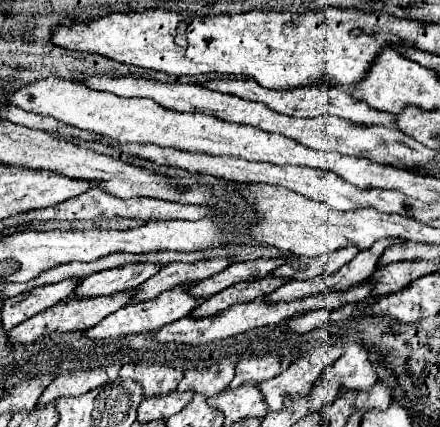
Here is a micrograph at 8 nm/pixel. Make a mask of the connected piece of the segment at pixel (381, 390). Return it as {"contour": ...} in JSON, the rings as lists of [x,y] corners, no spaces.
{"contour":[[[378,381],[374,385],[374,391],[370,393],[370,405],[372,407],[376,405],[376,409],[388,409],[390,403],[392,403],[392,389],[382,381]]]}

